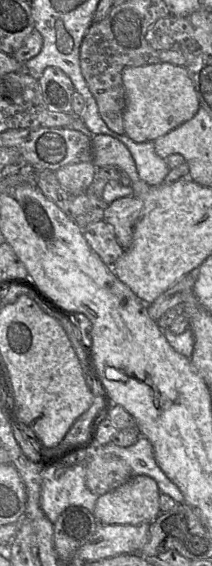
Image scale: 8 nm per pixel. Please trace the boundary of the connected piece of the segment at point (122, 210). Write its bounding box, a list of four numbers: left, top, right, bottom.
[104,196,142,250]

